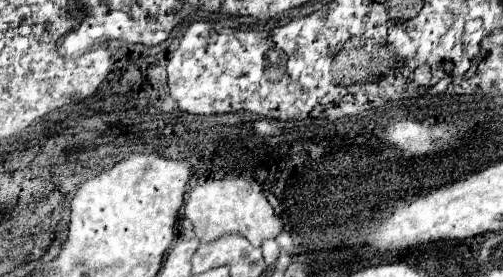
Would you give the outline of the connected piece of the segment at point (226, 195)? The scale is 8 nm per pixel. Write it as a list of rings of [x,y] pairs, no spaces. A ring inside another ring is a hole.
[[[243,178],[207,180],[205,184],[195,186],[185,200],[183,212],[193,222],[193,230],[201,242],[211,242],[227,232],[241,232],[253,246],[261,246],[265,238],[275,238],[283,228],[283,222],[273,214],[271,204],[263,196],[261,186]]]

